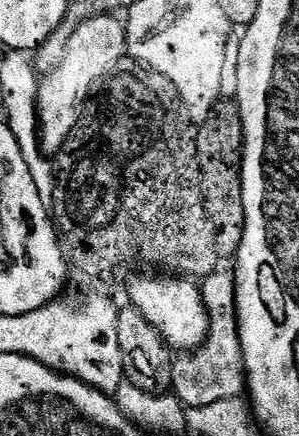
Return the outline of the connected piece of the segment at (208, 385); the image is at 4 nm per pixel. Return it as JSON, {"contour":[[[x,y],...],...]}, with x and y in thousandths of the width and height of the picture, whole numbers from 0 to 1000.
{"contour":[[[776,624],[696,628],[669,647],[666,665],[699,725],[699,764],[666,798],[595,817],[579,833],[572,901],[612,931],[649,938],[732,924],[732,915],[809,908],[823,890],[819,828],[806,821],[806,773],[793,766],[793,681]]]}

